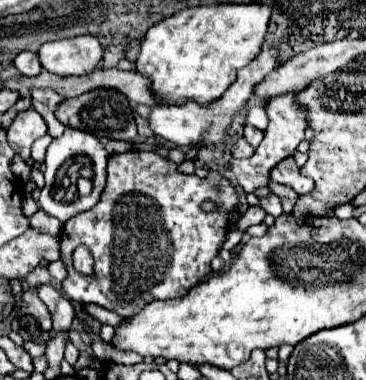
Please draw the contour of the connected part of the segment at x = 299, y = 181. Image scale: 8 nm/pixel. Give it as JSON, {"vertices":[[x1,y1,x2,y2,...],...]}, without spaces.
{"vertices":[[289,156,281,160,273,170,271,170,271,180,277,184,291,186,297,194,309,194,313,190,313,180,305,178,299,168,295,166,295,160]]}

